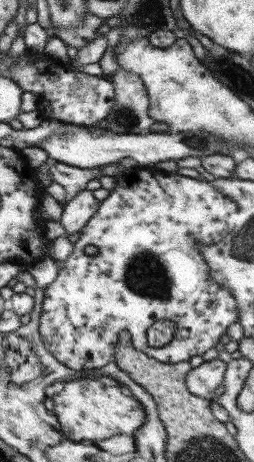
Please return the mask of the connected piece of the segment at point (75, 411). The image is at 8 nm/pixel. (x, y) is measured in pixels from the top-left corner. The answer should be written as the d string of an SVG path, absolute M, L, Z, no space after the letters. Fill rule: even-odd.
M91 378L65 381L60 394L53 396L53 414L61 422L61 431L66 438L81 440L107 440L117 434L133 436L147 420L145 409L133 396L121 386L105 386L101 381Z

